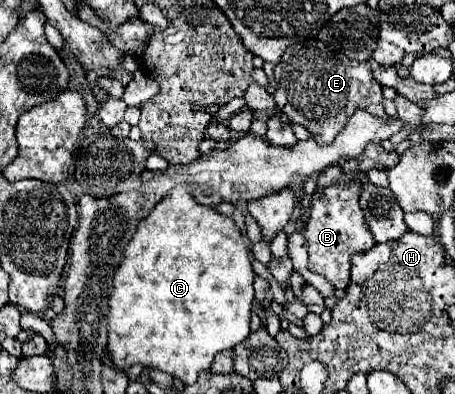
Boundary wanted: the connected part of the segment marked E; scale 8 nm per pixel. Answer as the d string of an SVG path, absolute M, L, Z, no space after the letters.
M317 44L289 46L275 64L275 80L279 82L279 88L273 92L273 98L281 112L291 122L301 122L319 144L331 144L345 126L345 118L359 108L381 118L387 116L381 106L381 84L373 78L371 66L367 62L341 58L341 54L333 54Z

